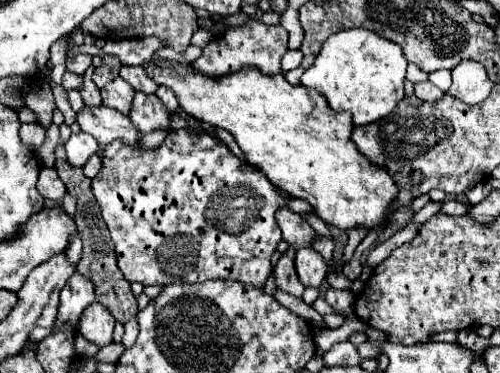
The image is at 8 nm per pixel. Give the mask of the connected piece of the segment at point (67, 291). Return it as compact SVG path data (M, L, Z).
M75 272L61 290L59 316L55 326L59 326L61 322L73 322L73 326L77 326L81 312L85 310L85 306L89 306L89 302L95 302L93 282L87 276Z

